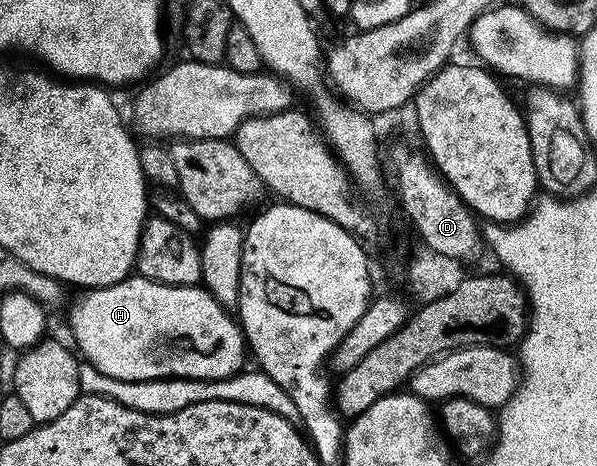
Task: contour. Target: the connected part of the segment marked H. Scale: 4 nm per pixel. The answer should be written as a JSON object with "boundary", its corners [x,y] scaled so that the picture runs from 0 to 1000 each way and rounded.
{"boundary":[[[218,590],[178,620],[151,620],[134,633],[136,646],[126,648],[116,672],[127,755],[186,813],[275,818],[278,809],[305,809],[315,818],[365,818],[405,798],[410,766],[414,775],[414,734],[402,695],[342,616],[268,612],[265,603]]]}

